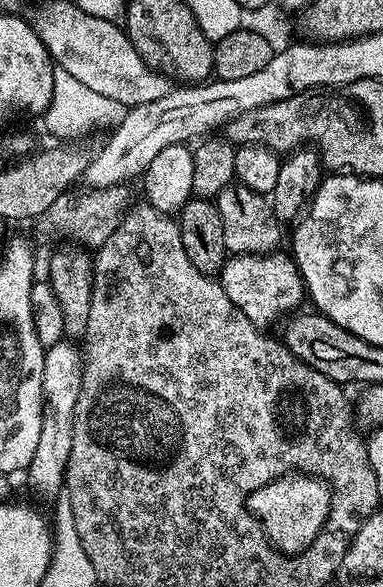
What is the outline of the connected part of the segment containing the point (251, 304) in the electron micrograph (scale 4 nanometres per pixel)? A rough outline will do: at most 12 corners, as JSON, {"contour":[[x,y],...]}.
{"contour":[[231,254],[222,288],[259,325],[304,299],[289,254]]}

